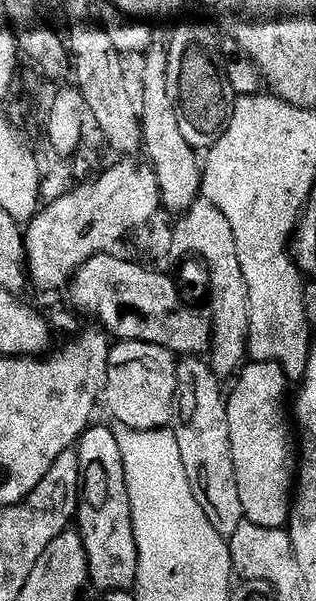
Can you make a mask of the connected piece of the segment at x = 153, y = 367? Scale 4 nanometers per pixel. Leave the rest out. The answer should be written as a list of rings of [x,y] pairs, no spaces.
[[[122,340],[111,345],[108,354],[108,386],[106,404],[112,411],[112,420],[122,426],[130,426],[134,430],[154,430],[167,428],[173,423],[176,410],[176,366],[178,360],[173,353],[162,346],[154,346],[150,342]]]

